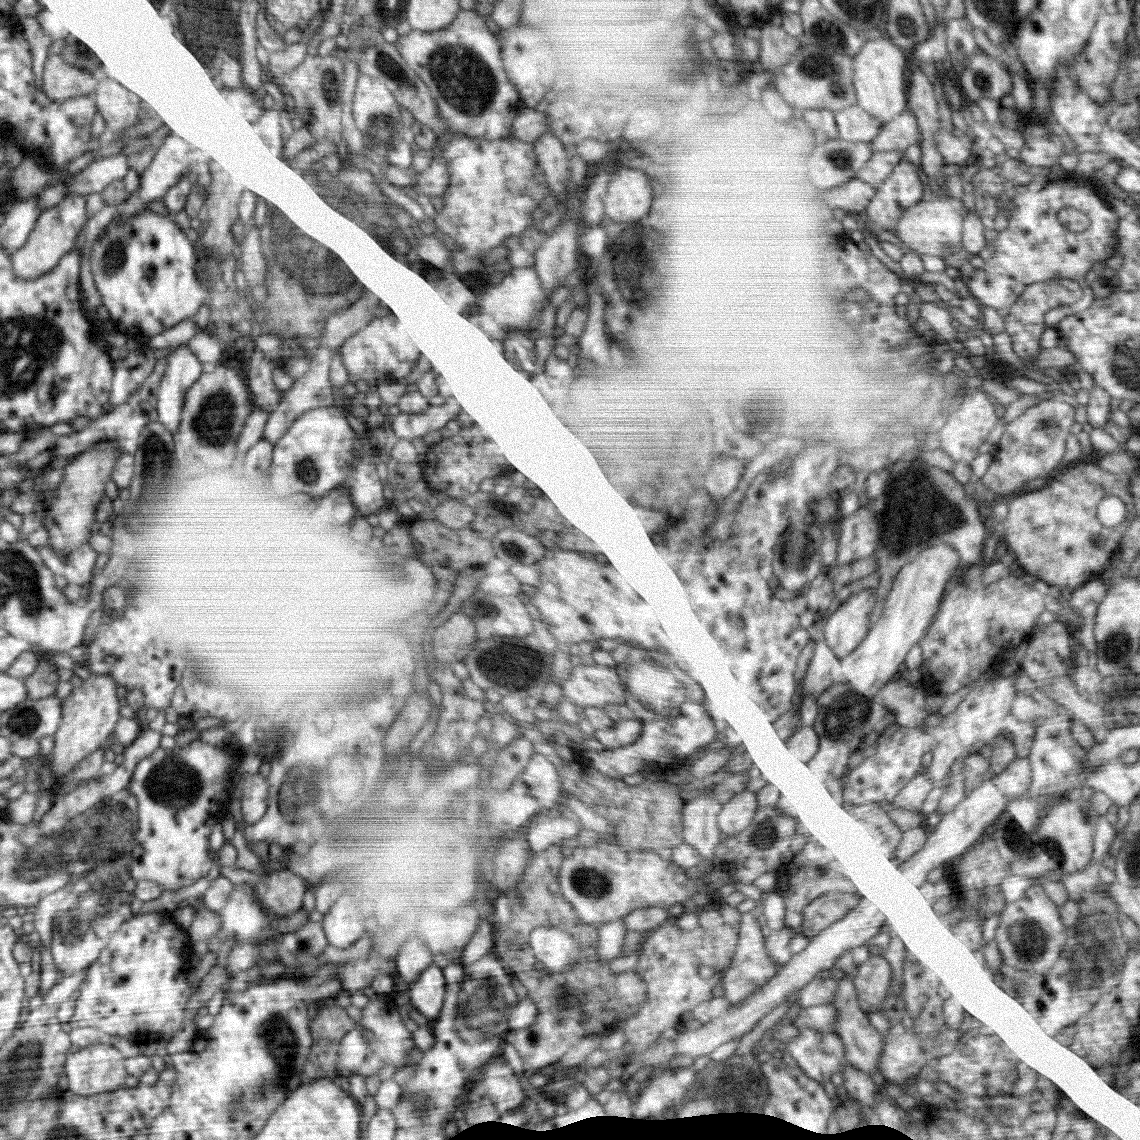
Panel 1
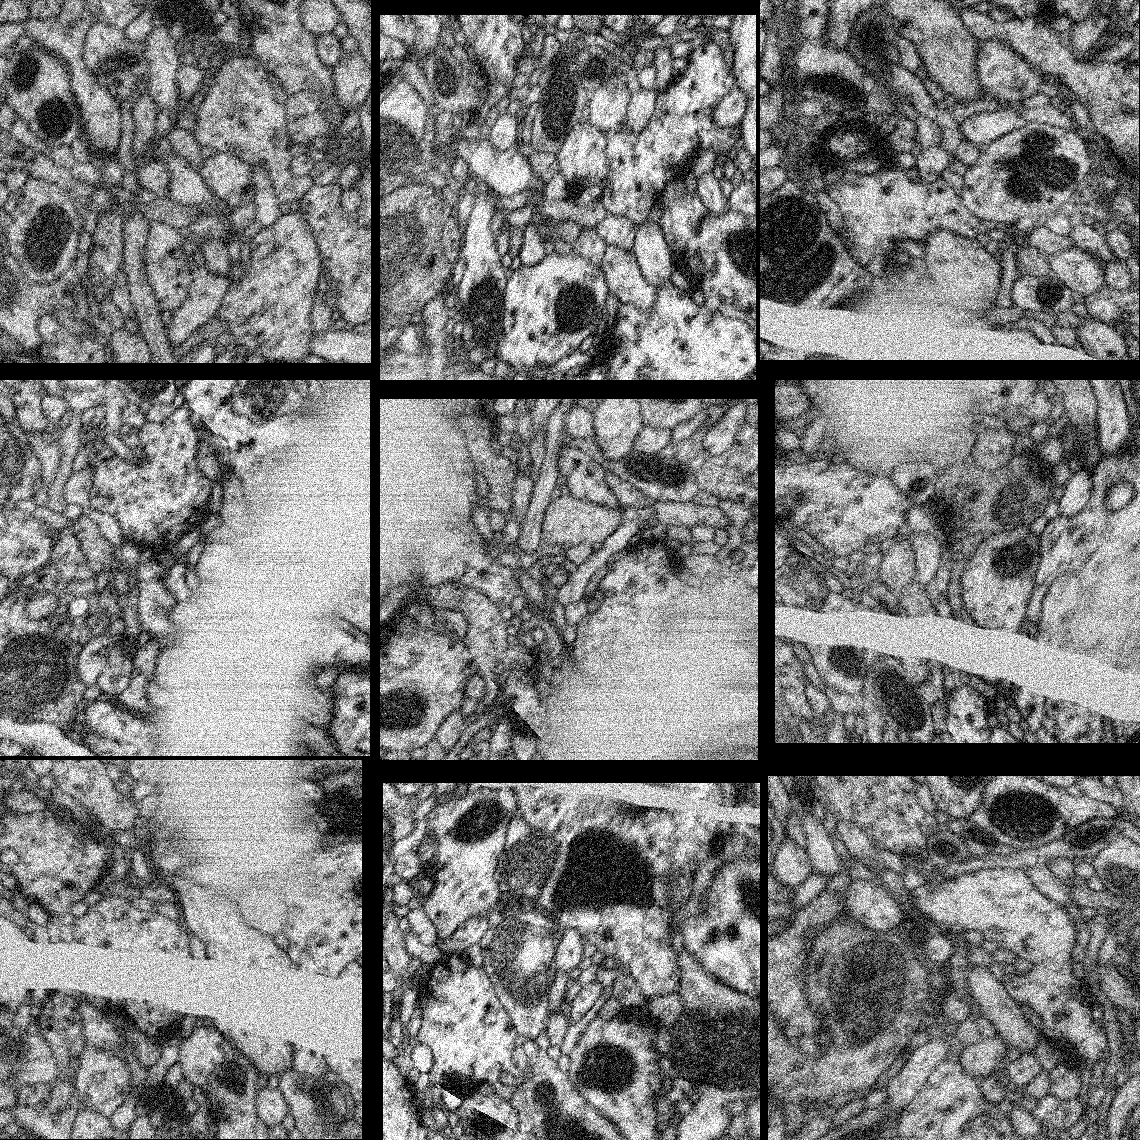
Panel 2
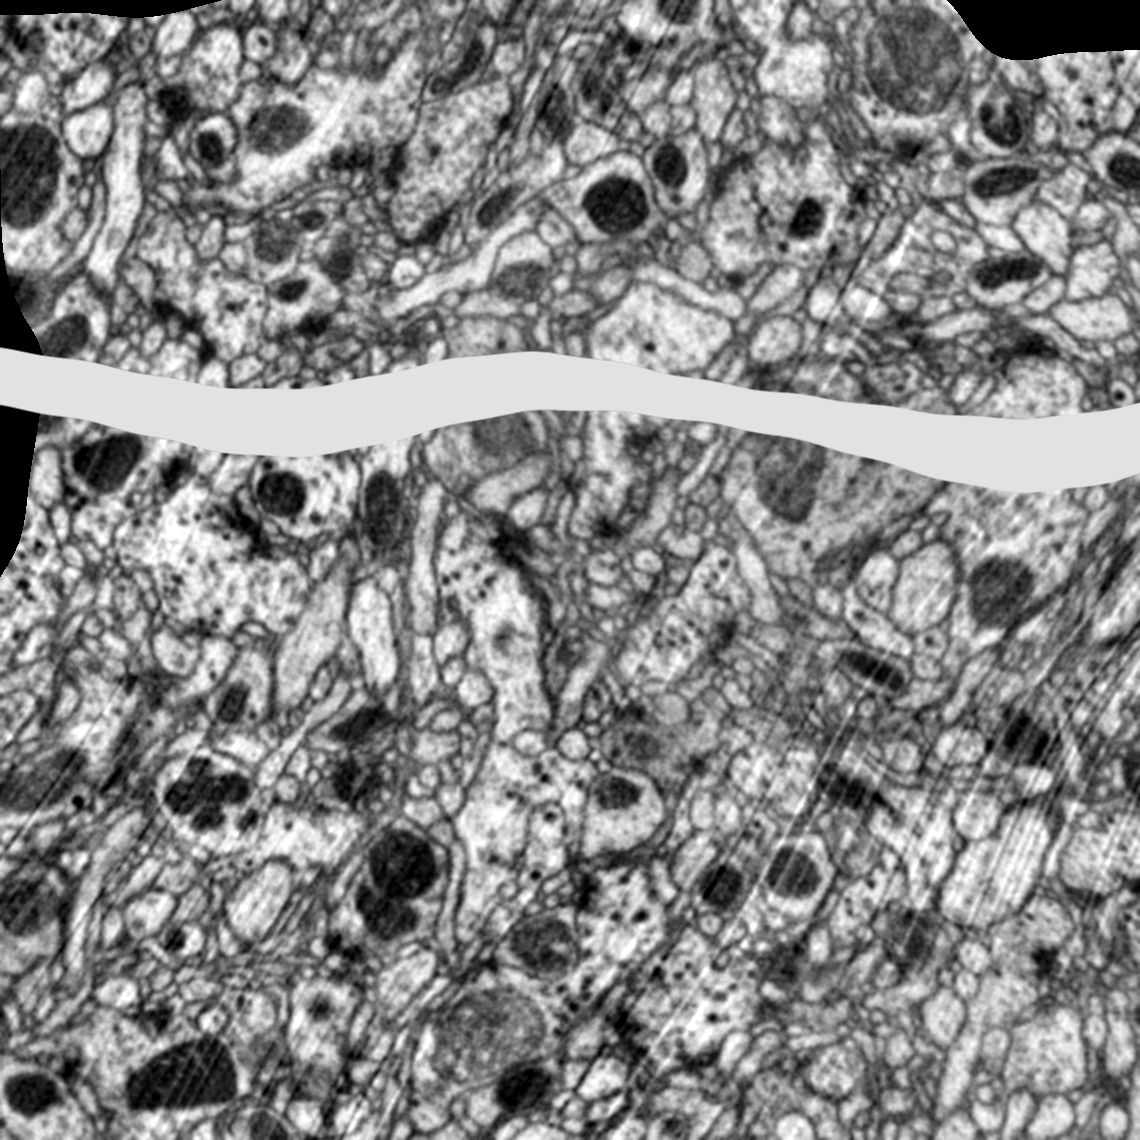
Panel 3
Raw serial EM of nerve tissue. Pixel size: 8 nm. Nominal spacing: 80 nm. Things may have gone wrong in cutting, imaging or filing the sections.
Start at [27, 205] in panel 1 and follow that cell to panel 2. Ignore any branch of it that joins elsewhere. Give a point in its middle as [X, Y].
[649, 246]

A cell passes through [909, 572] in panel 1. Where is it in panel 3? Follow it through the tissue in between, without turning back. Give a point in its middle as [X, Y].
[989, 880]

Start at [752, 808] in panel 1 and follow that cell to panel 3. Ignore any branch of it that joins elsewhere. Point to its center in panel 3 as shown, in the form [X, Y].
[940, 1018]

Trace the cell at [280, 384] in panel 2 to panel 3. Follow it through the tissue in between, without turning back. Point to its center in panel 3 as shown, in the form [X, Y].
[541, 942]

